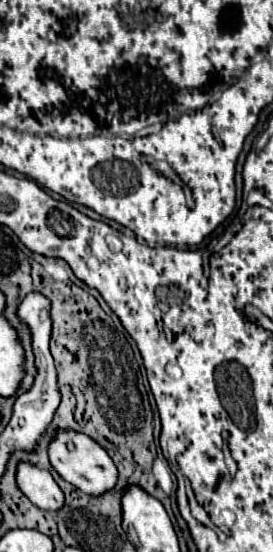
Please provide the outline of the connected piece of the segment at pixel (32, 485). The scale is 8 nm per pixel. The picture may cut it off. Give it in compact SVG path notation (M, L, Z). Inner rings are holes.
M21 462L17 468L17 484L21 492L41 510L57 512L65 506L65 494L47 470Z

